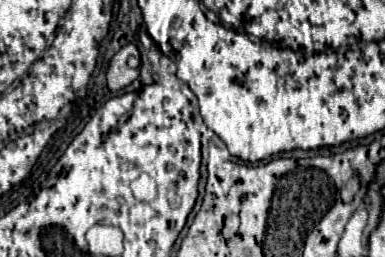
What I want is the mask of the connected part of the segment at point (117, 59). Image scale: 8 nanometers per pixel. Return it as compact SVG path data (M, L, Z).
M126 44L124 48L120 48L120 50L114 54L114 58L112 58L110 66L108 66L108 72L106 72L108 88L110 88L112 92L126 88L130 82L134 82L134 80L138 78L140 70L138 70L138 68L132 68L132 66L128 64L128 58L134 56L134 54L138 54L138 48L136 48L134 44Z

